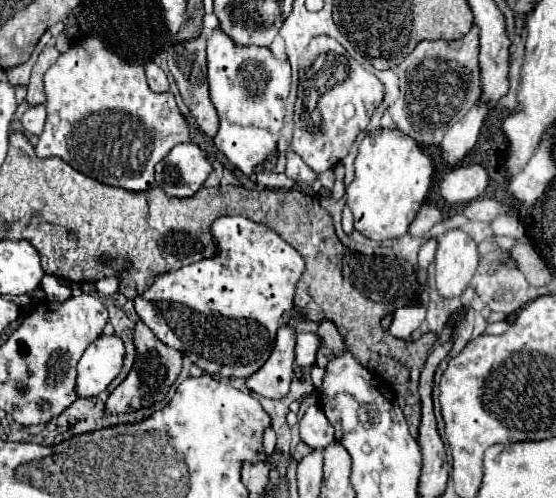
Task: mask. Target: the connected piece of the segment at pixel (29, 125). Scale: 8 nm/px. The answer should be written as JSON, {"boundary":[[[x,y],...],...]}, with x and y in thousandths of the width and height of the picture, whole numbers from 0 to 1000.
{"boundary":[[[63,211],[63,215],[52,215],[41,235],[38,235],[38,247],[45,255],[49,267],[56,271],[74,271],[77,255],[81,255],[81,235],[85,235],[85,223],[81,223],[81,211]]]}

